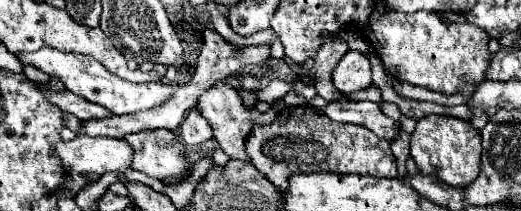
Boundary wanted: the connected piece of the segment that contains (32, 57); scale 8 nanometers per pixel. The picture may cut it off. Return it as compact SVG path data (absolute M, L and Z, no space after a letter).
M40 48L38 52L18 52L16 58L22 64L32 64L34 68L42 70L50 78L62 80L66 90L74 92L76 96L86 98L88 102L100 104L100 106L104 106L106 110L110 110L112 114L118 114L118 116L160 106L172 94L170 86L164 84L164 82L156 82L156 84L154 82L152 84L126 82L126 80L110 74L100 62L94 62L90 56L82 56L82 54L66 54L66 52L58 52L56 48Z

